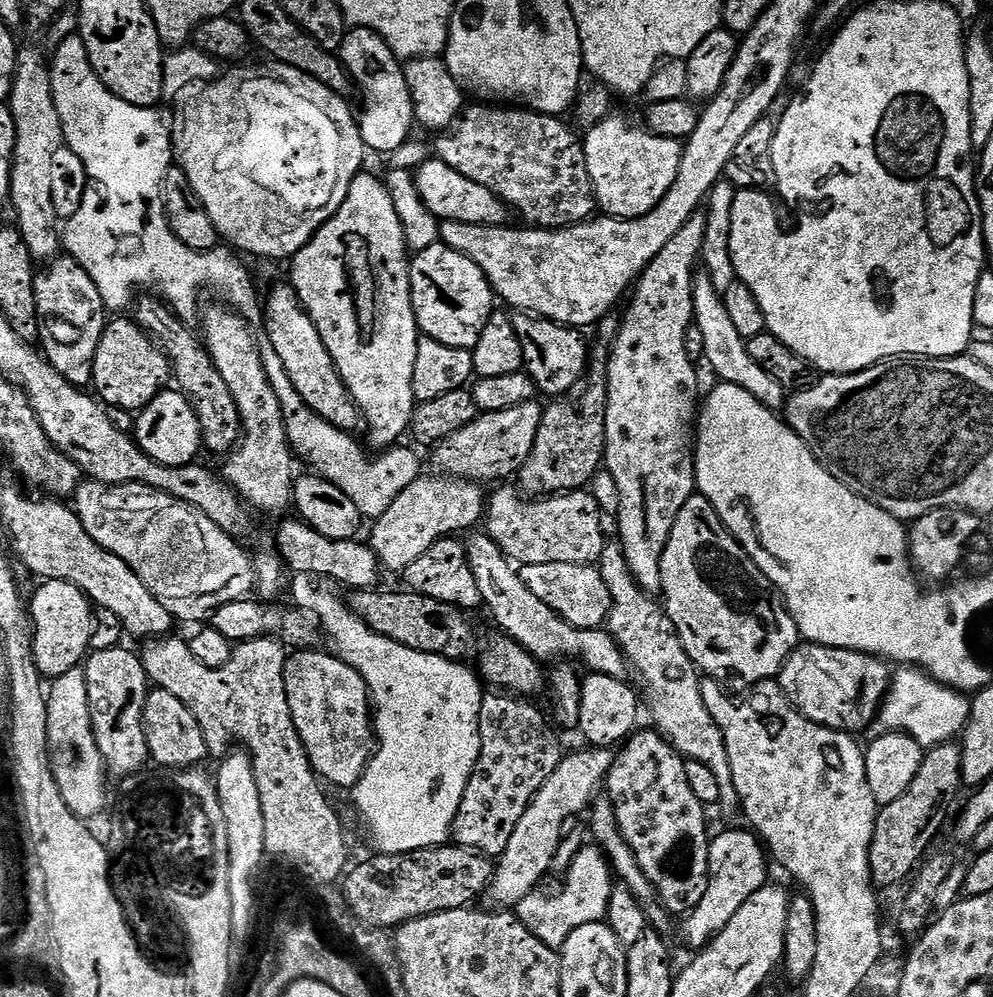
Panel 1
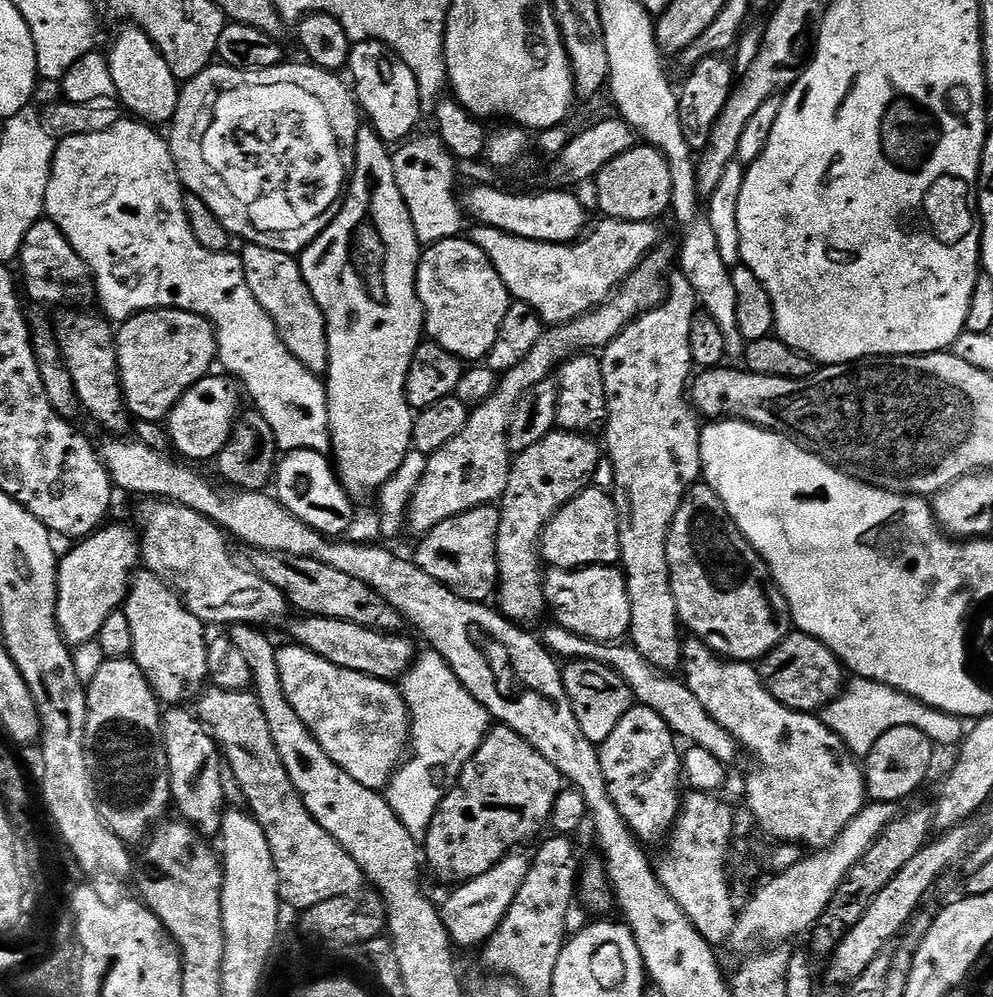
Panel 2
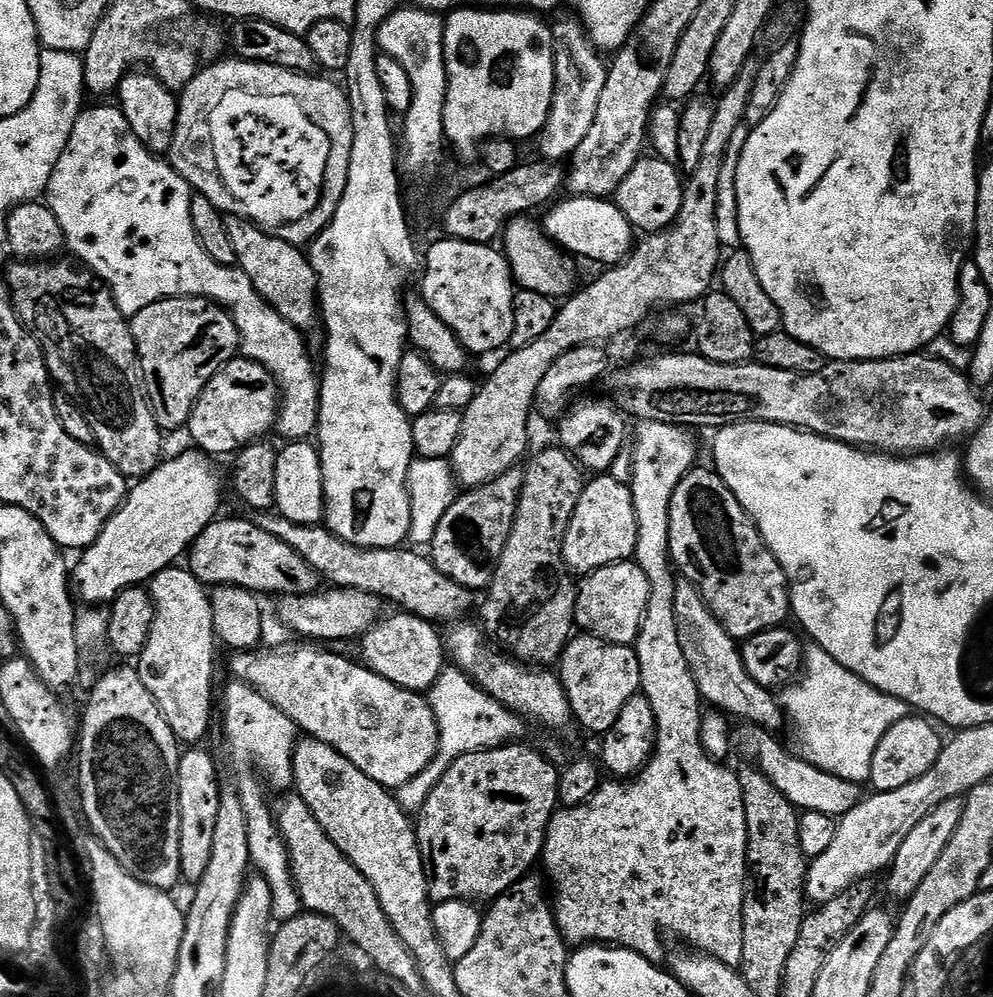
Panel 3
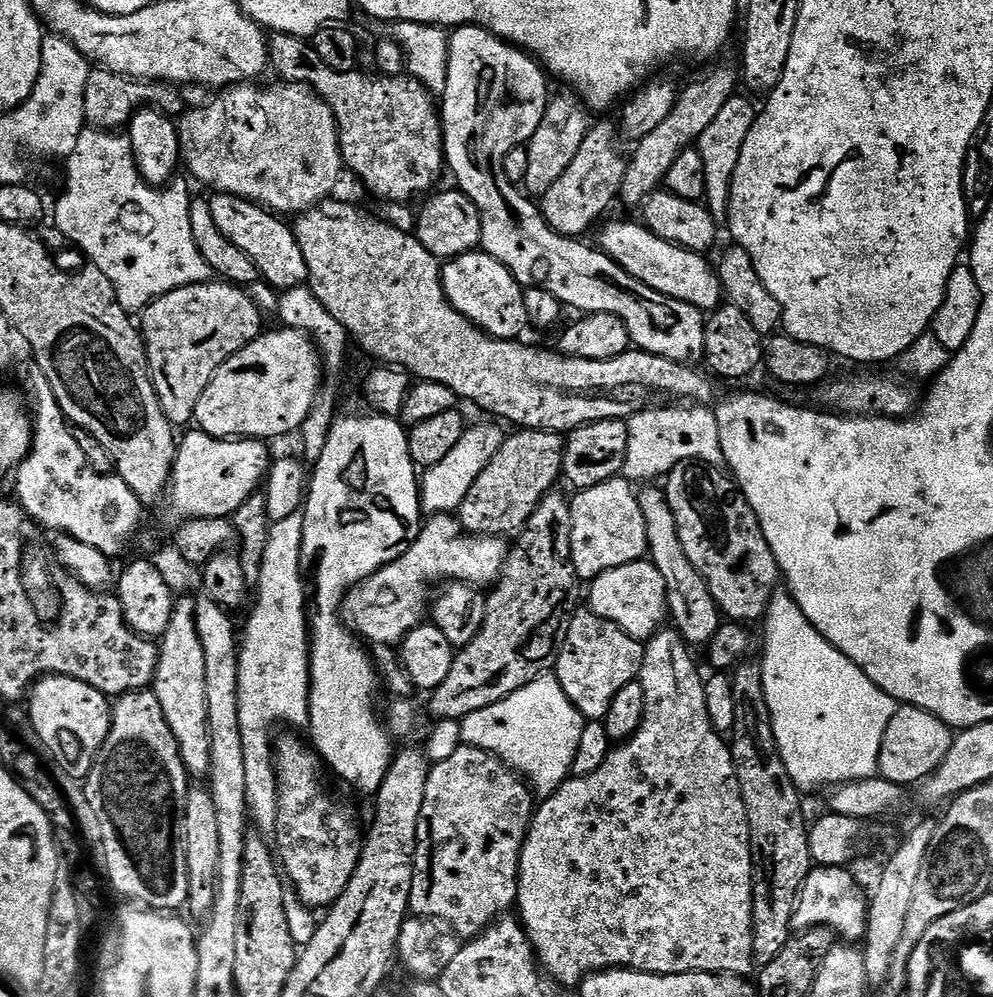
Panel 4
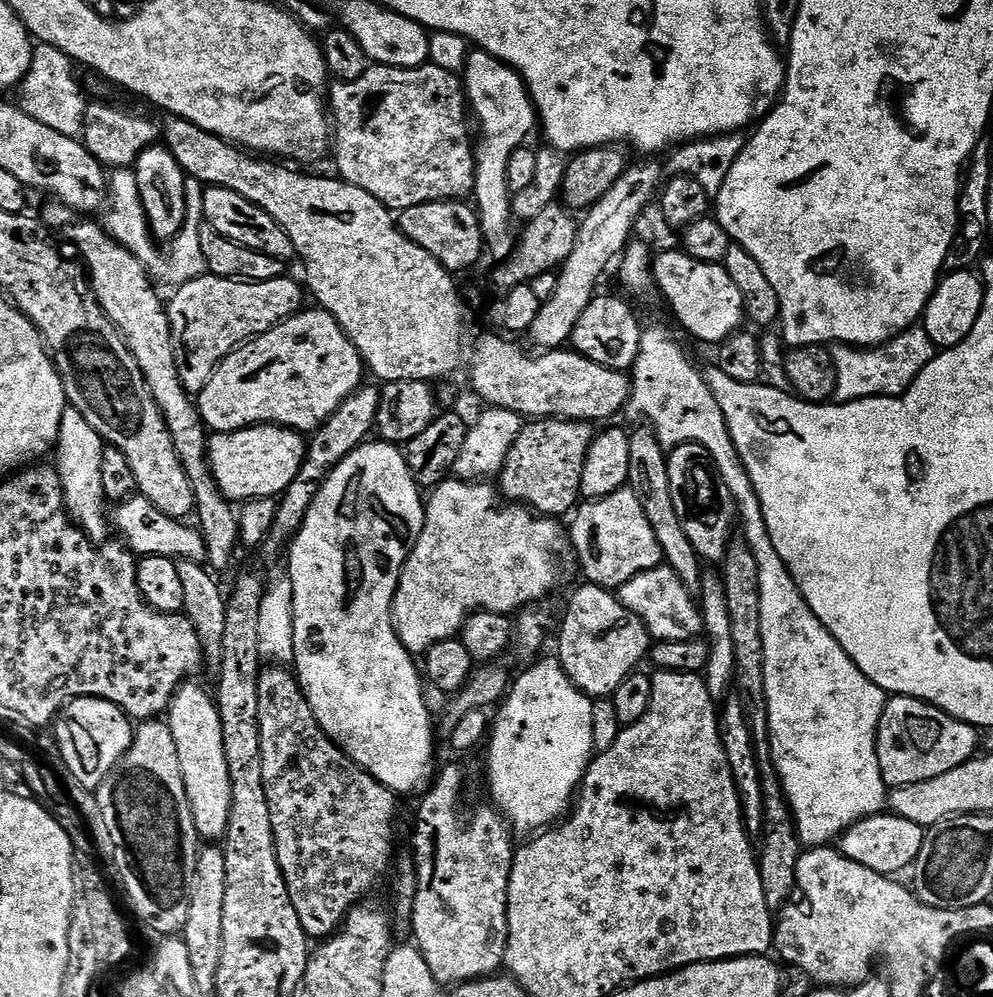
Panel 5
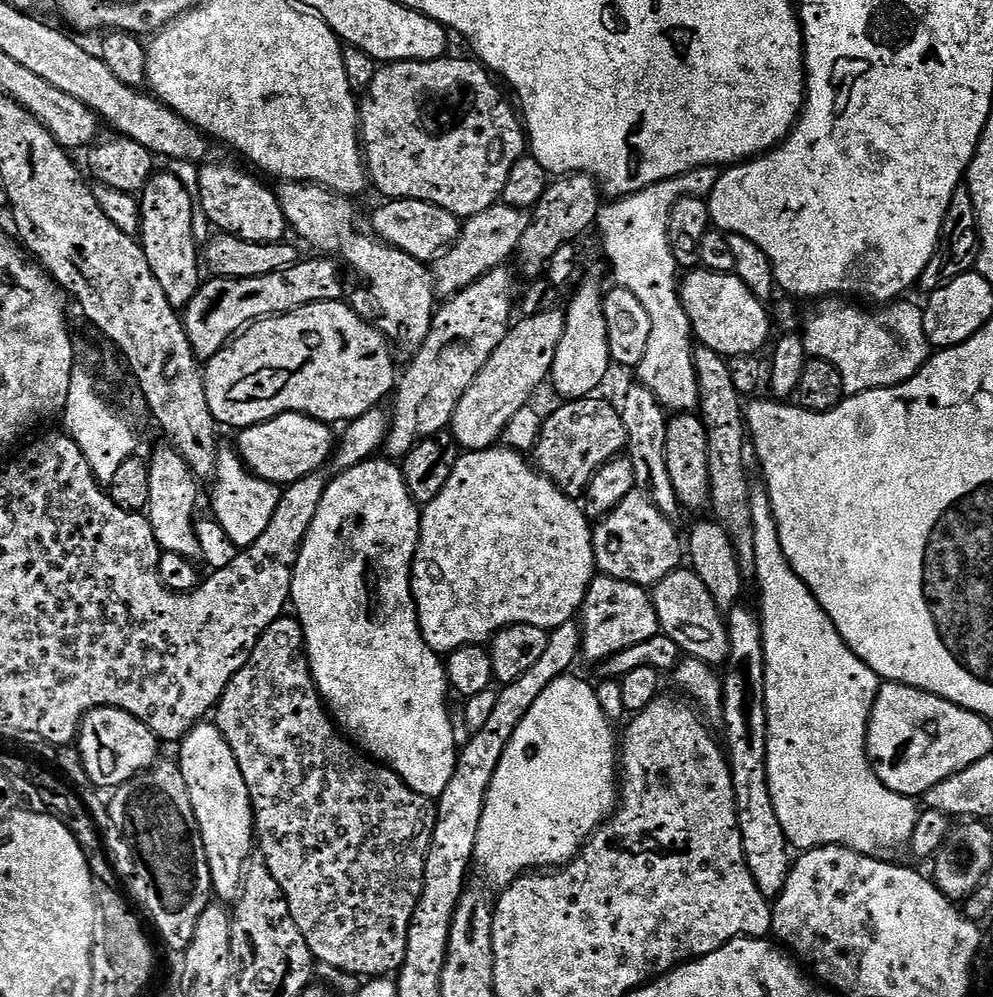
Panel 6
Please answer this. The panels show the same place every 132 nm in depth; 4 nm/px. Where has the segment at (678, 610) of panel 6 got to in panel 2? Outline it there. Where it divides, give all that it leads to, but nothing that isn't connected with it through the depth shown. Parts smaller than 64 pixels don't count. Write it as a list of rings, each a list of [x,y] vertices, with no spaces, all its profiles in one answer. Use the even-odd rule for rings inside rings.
[[[591,564],[588,568],[575,570],[552,568],[544,577],[544,599],[550,612],[556,615],[555,623],[559,627],[570,630],[587,640],[593,640],[599,644],[611,644],[623,641],[631,633],[628,579],[624,577],[623,571],[619,567]]]

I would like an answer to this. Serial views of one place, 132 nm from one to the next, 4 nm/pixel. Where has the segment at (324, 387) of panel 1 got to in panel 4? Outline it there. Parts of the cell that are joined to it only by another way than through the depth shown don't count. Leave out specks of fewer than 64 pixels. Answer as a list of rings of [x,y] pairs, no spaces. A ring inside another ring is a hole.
[[[239,194],[223,195],[208,200],[210,214],[218,230],[222,230],[222,234],[226,234],[226,238],[230,238],[230,242],[234,242],[234,246],[246,253],[254,266],[258,266],[263,283],[273,290],[307,285],[306,258],[302,258],[302,246],[298,246],[295,231],[289,225],[287,228],[278,217],[272,216],[276,214],[269,209]]]

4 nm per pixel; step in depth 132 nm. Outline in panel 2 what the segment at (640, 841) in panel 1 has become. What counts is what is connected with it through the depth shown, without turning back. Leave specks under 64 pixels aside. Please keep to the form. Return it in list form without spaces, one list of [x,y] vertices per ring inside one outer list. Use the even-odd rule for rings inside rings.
[[[636,702],[631,708],[622,714],[618,726],[610,733],[606,742],[598,745],[600,761],[602,762],[602,778],[606,778],[606,790],[618,806],[618,814],[628,824],[628,828],[637,840],[649,842],[648,840],[663,841],[669,835],[670,829],[675,825],[676,818],[682,807],[682,752],[678,747],[678,737],[672,728],[662,718],[662,714],[654,714],[646,705]]]

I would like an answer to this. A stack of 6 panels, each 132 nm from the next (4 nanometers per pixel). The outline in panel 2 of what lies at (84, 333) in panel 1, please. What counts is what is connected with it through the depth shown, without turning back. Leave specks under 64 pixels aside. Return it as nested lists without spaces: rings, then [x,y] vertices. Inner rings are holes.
[[[41,218],[38,222],[34,222],[34,226],[30,226],[30,230],[26,230],[26,238],[22,242],[22,250],[18,257],[18,265],[24,271],[24,284],[22,280],[22,288],[28,291],[28,296],[32,300],[37,300],[40,304],[72,304],[68,306],[80,306],[84,299],[94,292],[94,281],[88,271],[88,267],[82,262],[80,255],[74,250],[74,246],[70,246],[70,242],[62,234],[62,230],[58,230],[58,226],[54,221],[47,218]]]

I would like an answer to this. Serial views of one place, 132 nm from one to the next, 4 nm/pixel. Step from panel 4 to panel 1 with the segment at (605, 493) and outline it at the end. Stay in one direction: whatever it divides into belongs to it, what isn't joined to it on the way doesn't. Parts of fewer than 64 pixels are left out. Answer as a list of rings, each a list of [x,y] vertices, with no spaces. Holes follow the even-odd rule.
[[[500,486],[496,493],[491,493],[486,504],[487,535],[492,541],[500,545],[505,556],[517,565],[545,564],[546,562],[566,562],[567,564],[595,565],[604,553],[604,520],[600,503],[591,494],[591,491],[566,492],[552,494],[547,498],[536,498],[533,504],[524,504],[525,497],[515,487]]]

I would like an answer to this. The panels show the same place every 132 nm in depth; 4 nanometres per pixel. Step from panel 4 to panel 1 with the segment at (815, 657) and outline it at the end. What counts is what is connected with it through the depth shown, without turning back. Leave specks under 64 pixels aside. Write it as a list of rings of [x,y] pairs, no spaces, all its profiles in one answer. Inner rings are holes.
[[[915,666],[905,667],[900,672],[891,681],[888,694],[884,697],[874,725],[875,731],[880,734],[902,732],[906,736],[913,736],[925,750],[955,741],[972,717],[969,697],[946,684],[939,684],[927,671]]]

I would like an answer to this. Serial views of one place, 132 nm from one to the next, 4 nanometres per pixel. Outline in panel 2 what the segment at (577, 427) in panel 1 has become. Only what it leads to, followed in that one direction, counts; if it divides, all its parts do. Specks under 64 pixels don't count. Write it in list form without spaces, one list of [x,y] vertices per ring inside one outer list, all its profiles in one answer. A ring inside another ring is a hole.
[[[553,430],[513,459],[506,490],[498,501],[500,521],[496,539],[496,571],[498,600],[500,596],[498,611],[507,620],[521,626],[532,626],[546,612],[546,572],[542,567],[540,538],[544,527],[555,518],[558,510],[592,484],[592,475],[602,459],[601,445],[599,448],[592,438],[583,432]]]

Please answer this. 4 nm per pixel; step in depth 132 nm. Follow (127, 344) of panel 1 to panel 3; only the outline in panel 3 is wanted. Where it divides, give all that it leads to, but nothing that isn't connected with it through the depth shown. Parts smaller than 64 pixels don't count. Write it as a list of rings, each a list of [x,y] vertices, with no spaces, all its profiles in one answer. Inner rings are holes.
[[[174,296],[170,300],[159,300],[143,308],[138,315],[131,317],[130,323],[132,325],[132,337],[136,343],[136,353],[140,359],[144,390],[148,393],[148,404],[152,407],[152,412],[156,415],[158,426],[168,434],[171,434],[175,428],[183,429],[187,425],[189,418],[191,418],[194,406],[199,402],[202,390],[210,382],[210,378],[214,378],[214,374],[221,372],[224,365],[229,364],[237,353],[240,352],[240,331],[238,330],[238,326],[234,322],[232,315],[226,309],[221,308],[216,301],[204,300],[201,296]]]

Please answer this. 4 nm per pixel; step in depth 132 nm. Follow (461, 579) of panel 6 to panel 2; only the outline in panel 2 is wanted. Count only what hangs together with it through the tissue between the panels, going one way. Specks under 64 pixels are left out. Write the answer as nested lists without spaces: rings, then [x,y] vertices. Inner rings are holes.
[[[171,502],[145,504],[148,505],[144,508],[144,532],[142,528],[139,533],[143,567],[147,571],[153,572],[155,576],[165,576],[167,583],[171,584],[182,597],[184,605],[199,620],[204,621],[205,625],[255,624],[268,626],[264,624],[272,624],[290,612],[288,600],[282,594],[282,590],[278,590],[278,586],[270,586],[270,582],[266,582],[266,578],[262,578],[256,573],[255,567],[248,565],[247,568],[246,565],[236,561],[235,554],[228,549],[229,537],[213,520],[207,520],[202,514],[190,510],[184,504]]]

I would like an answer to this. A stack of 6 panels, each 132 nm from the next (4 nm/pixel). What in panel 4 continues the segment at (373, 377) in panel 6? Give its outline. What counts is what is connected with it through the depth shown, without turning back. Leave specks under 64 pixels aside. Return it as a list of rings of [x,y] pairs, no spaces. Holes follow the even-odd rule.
[[[284,326],[280,330],[281,332],[265,331],[257,336],[216,371],[216,377],[210,386],[206,386],[202,398],[198,398],[194,420],[199,431],[217,438],[247,438],[265,442],[278,435],[291,435],[301,431],[314,406],[315,396],[319,393],[324,369],[320,353],[311,337],[294,328]]]

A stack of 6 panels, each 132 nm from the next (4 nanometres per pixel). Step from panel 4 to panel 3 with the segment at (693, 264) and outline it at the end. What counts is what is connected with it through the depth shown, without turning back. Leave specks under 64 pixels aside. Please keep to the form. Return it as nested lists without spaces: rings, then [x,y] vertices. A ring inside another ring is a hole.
[[[569,195],[567,199],[553,203],[543,213],[544,233],[565,253],[581,261],[593,260],[596,264],[604,264],[600,266],[615,266],[627,260],[634,247],[634,229],[620,207],[611,199],[598,196]]]

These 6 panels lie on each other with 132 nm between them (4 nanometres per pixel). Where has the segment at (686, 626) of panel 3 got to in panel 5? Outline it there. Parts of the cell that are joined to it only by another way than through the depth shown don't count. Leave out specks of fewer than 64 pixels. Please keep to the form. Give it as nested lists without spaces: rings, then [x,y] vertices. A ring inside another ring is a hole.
[[[643,427],[630,435],[630,474],[627,487],[634,490],[634,494],[642,502],[642,510],[646,510],[646,518],[650,518],[650,526],[658,538],[658,546],[662,546],[664,564],[672,568],[674,574],[682,578],[684,585],[696,594],[700,591],[702,561],[694,546],[690,546],[690,538],[686,538],[686,530],[682,530],[682,522],[678,522],[678,510],[674,510],[674,498],[670,498],[670,474],[666,449],[660,443],[653,428]]]

